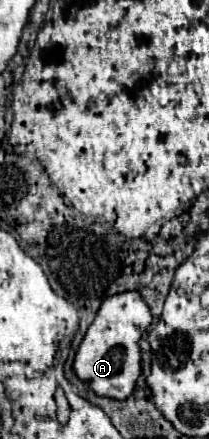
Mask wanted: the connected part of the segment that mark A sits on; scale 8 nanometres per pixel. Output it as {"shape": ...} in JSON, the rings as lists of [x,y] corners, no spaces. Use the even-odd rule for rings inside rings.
{"shape":[[[123,291],[107,297],[101,303],[93,323],[89,325],[77,355],[73,369],[81,381],[85,381],[97,395],[127,399],[141,375],[141,347],[139,339],[151,325],[153,315],[139,291]]]}

